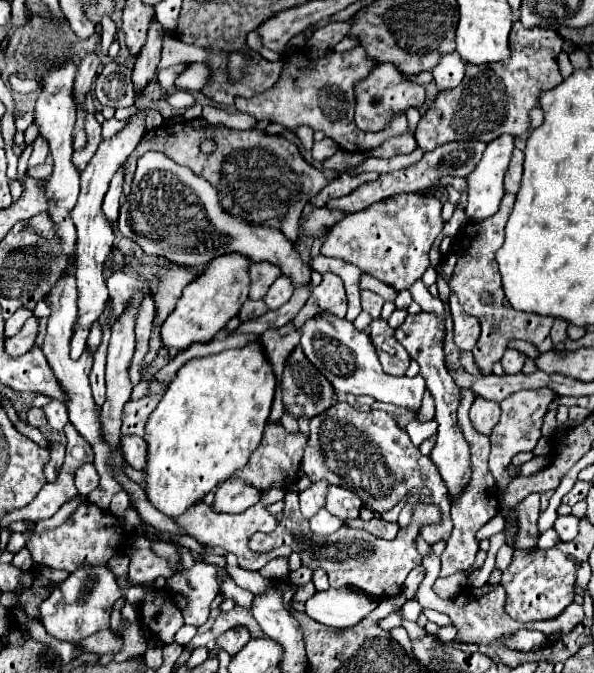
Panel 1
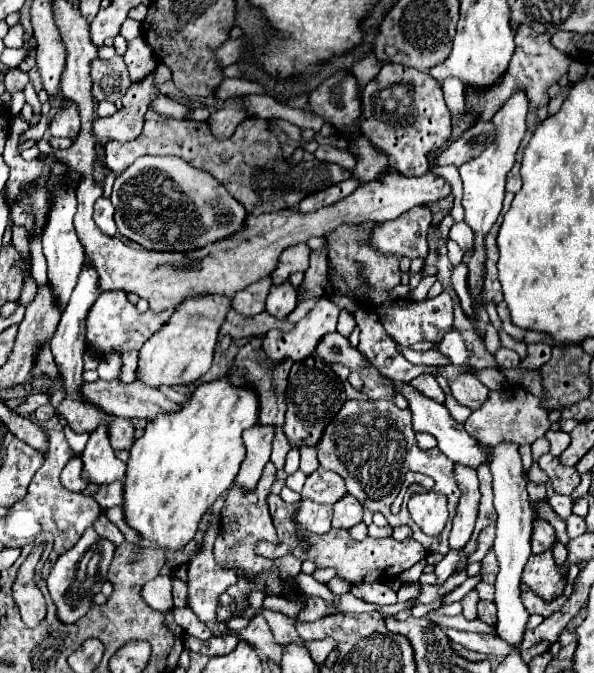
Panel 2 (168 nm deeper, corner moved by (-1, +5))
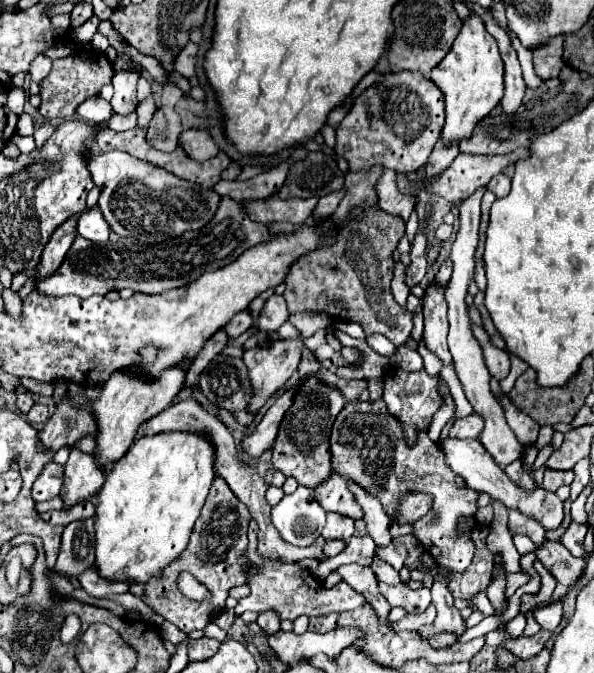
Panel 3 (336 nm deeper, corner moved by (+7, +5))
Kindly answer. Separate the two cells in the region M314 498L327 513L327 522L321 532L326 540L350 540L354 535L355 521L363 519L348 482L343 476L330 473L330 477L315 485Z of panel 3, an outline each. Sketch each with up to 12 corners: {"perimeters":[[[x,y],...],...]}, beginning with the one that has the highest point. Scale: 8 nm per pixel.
{"perimeters":[[[330,477],[315,485],[314,498],[327,512],[363,519],[348,482]],[[327,512],[321,532],[326,540],[350,540],[355,520]]]}

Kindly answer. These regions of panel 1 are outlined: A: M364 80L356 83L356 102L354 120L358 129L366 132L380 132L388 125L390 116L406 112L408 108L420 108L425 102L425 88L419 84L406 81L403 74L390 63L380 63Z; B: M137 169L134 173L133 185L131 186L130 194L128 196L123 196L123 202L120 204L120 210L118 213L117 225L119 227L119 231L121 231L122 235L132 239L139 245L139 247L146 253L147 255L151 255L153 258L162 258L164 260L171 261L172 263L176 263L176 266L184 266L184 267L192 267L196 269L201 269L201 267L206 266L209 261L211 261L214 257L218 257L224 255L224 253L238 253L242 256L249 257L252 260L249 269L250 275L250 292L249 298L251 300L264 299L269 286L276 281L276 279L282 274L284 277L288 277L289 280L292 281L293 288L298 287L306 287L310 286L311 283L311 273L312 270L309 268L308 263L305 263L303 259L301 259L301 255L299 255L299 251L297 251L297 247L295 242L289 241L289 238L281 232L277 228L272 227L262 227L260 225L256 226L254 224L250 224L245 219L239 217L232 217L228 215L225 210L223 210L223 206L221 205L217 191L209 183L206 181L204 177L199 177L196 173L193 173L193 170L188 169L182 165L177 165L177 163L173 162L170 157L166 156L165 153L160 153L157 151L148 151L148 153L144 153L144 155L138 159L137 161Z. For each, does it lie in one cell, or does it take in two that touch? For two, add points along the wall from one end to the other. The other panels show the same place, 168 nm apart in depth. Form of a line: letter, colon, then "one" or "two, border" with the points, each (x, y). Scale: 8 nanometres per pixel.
A: one
B: two, border (252, 262), (266, 259), (272, 262), (282, 273)

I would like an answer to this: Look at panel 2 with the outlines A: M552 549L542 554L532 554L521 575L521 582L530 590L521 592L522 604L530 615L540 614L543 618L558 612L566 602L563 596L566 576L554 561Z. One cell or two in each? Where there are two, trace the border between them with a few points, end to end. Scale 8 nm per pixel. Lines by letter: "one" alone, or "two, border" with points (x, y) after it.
A: two, border (529, 590), (548, 601), (561, 595)

